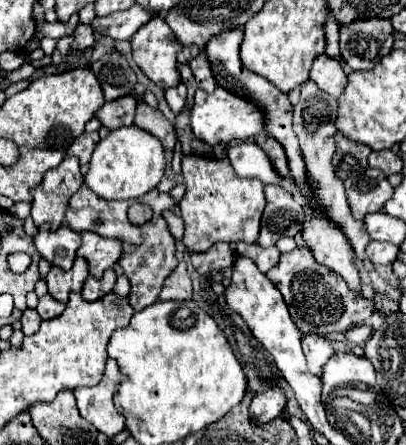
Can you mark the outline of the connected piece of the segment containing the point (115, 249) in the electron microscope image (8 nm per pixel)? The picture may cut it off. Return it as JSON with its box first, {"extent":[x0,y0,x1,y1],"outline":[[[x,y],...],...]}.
{"extent":[77,233,121,279],"outline":[[[83,233],[83,243],[77,249],[77,255],[89,263],[89,273],[99,279],[103,271],[111,269],[121,253],[121,241],[105,239],[95,233]]]}

